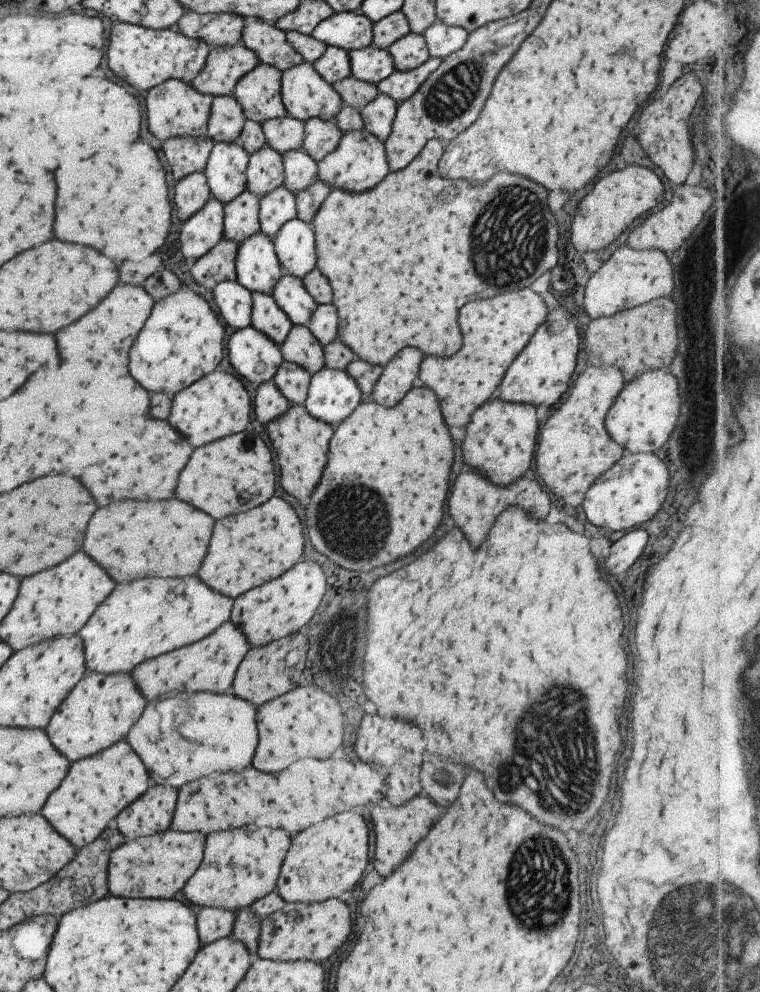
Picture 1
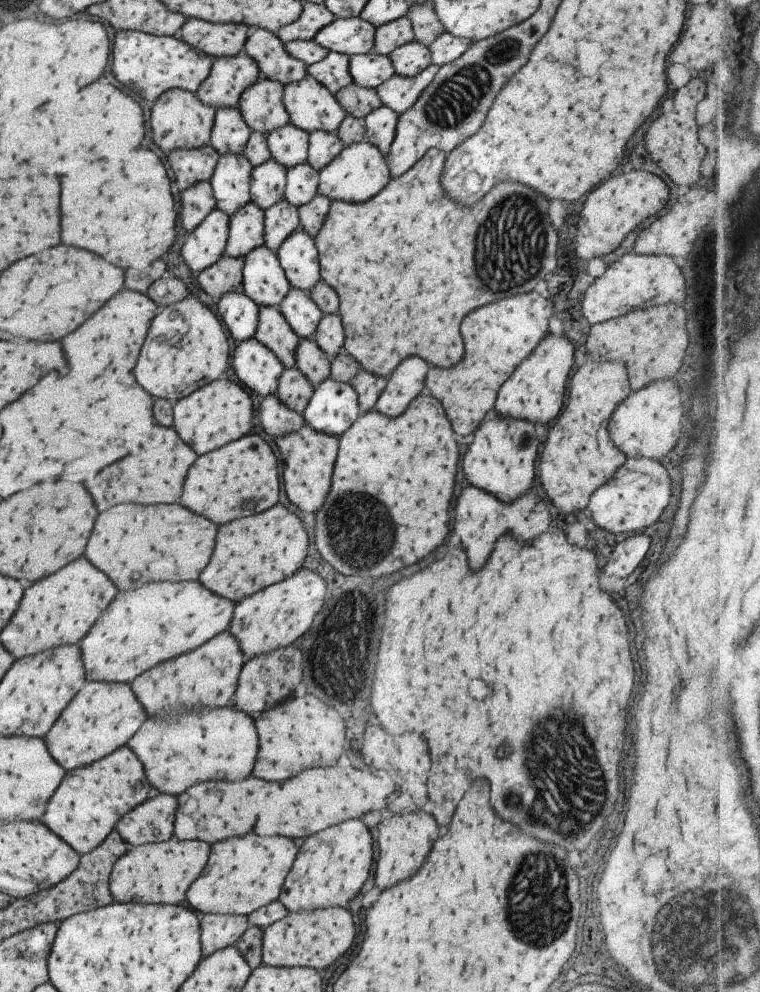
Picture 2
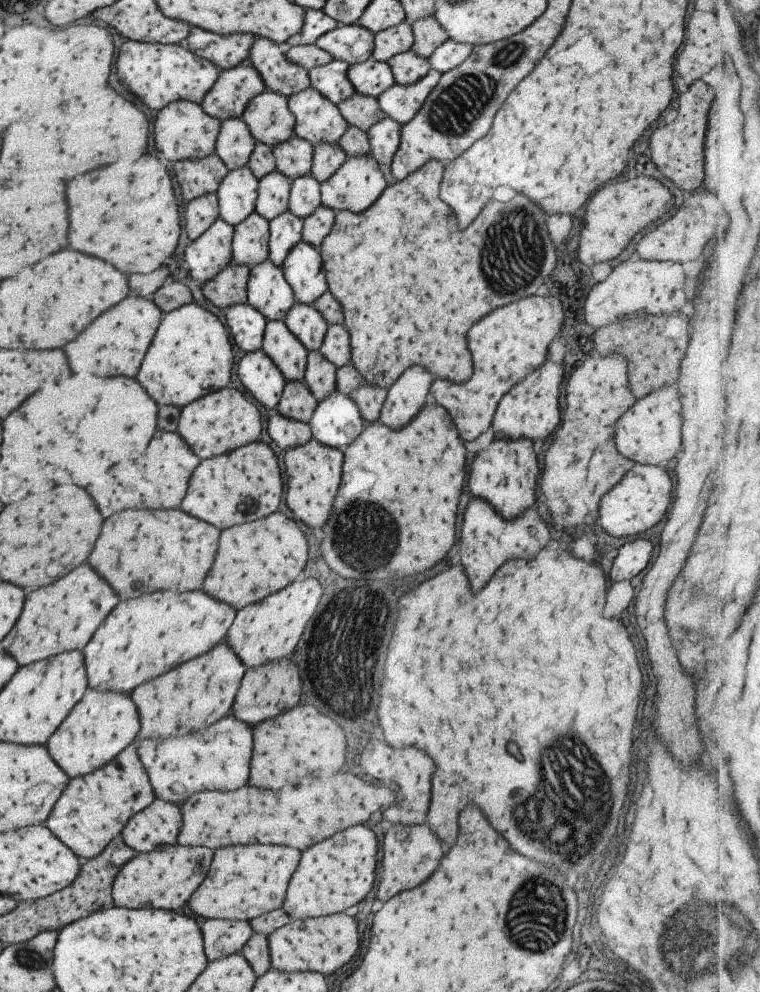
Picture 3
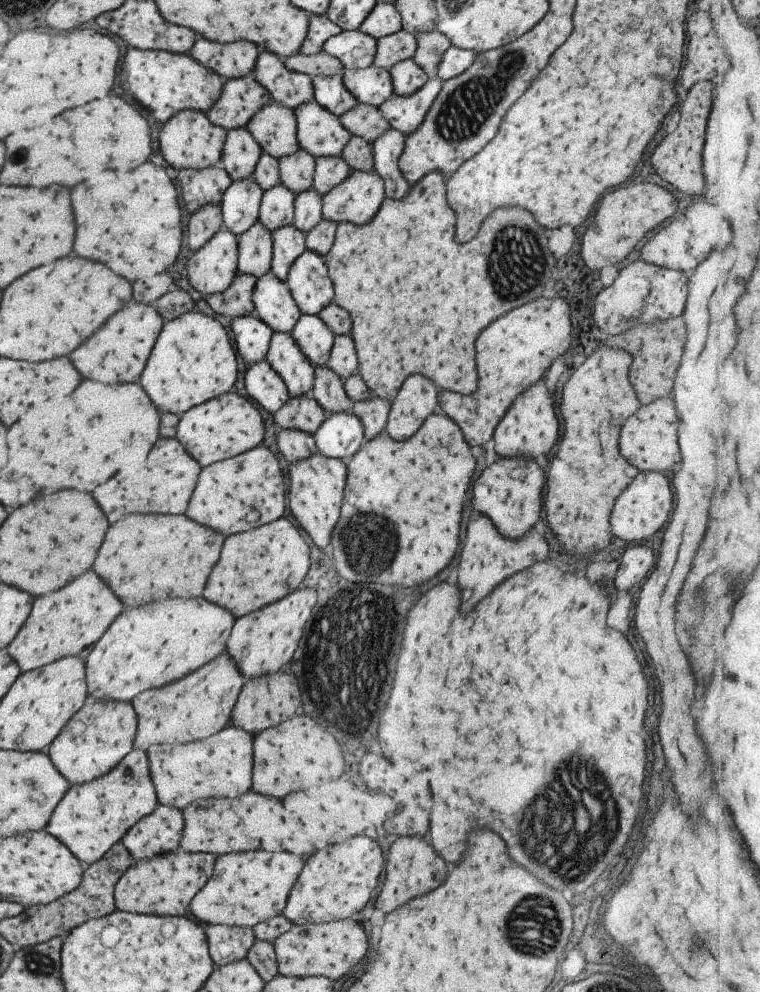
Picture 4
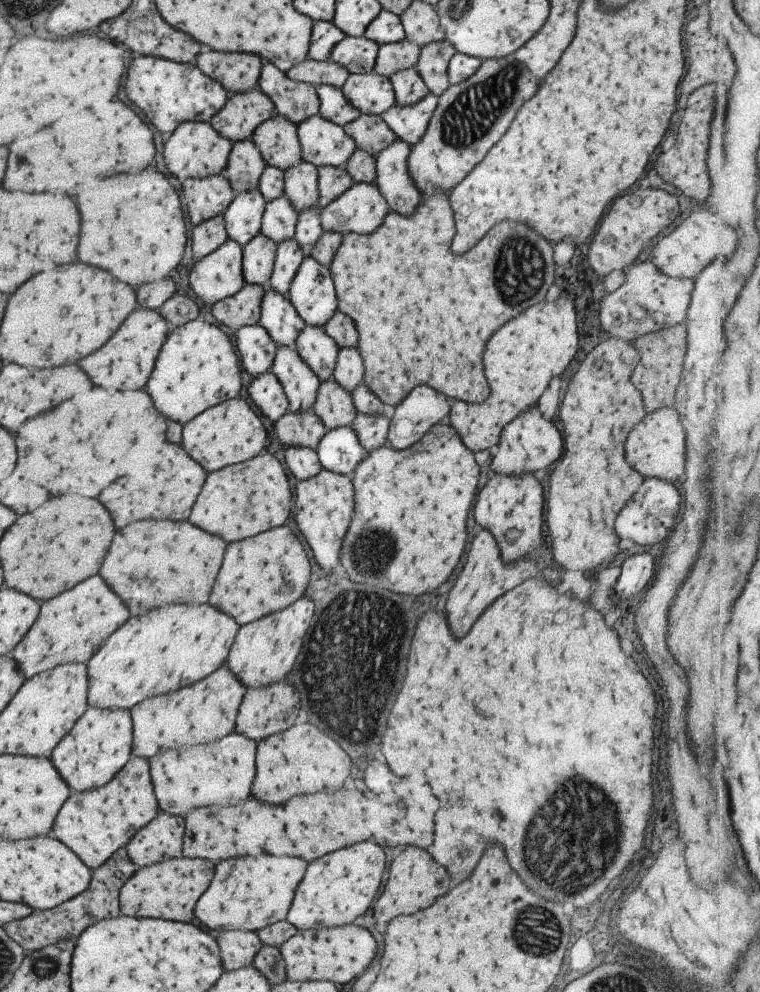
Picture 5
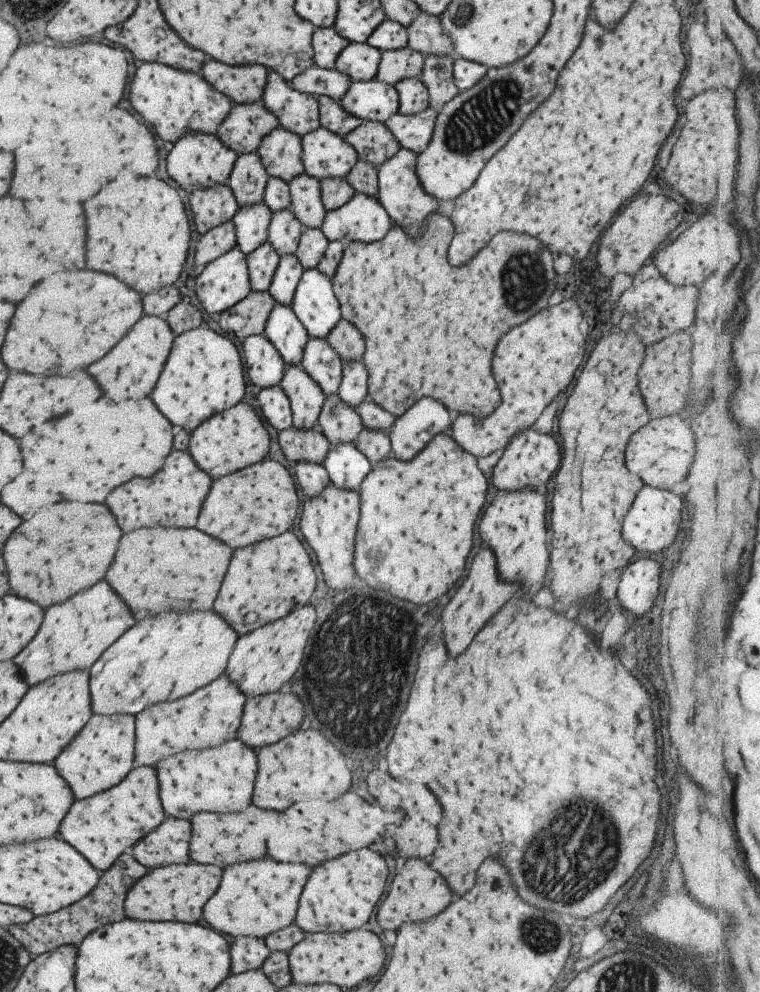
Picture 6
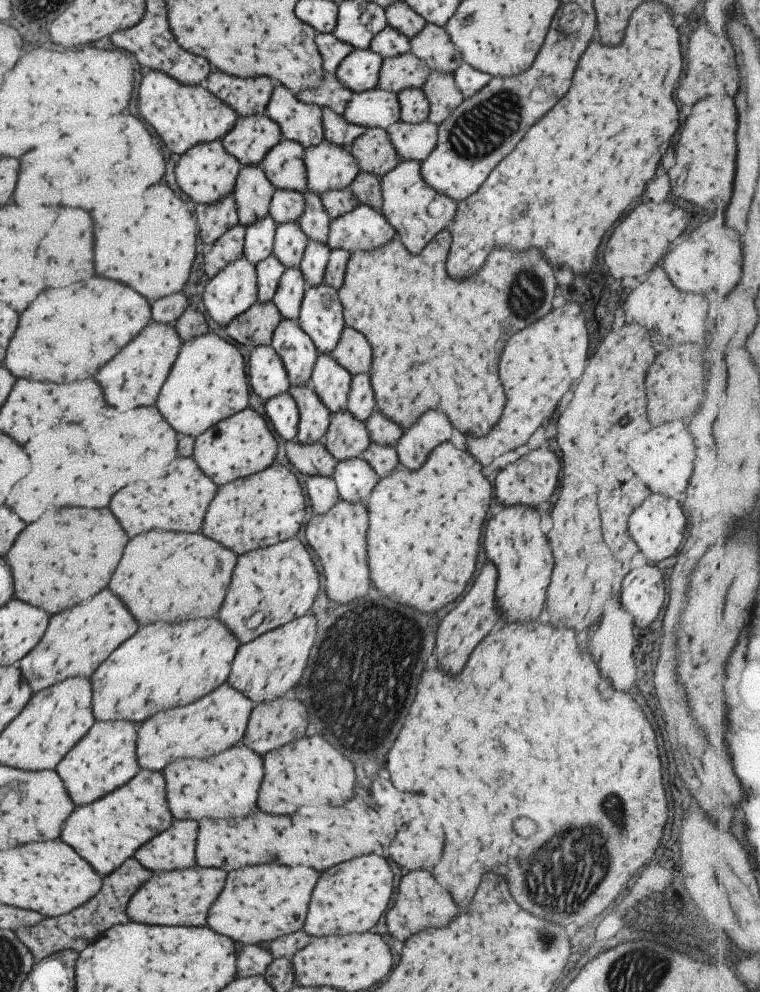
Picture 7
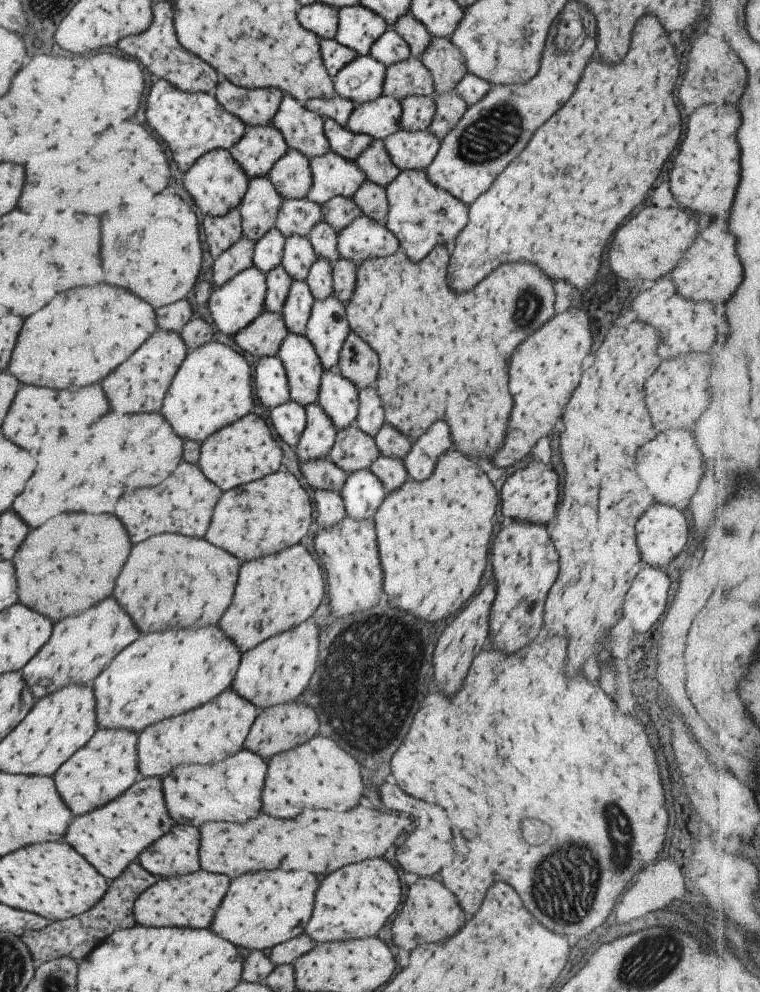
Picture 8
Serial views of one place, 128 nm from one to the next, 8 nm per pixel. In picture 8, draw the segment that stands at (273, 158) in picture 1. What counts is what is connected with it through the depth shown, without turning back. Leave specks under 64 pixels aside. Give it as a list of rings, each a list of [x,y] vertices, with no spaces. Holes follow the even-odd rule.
[[[287,236],[284,238],[283,256],[281,266],[290,276],[291,280],[305,280],[311,264],[315,264],[315,253],[312,252],[310,242],[301,236]]]

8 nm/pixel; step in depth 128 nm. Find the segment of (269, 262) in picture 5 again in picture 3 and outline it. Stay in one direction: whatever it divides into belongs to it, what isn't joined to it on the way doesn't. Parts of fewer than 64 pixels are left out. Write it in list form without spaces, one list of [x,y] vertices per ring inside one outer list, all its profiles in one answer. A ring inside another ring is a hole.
[[[255,211],[233,227],[231,262],[253,268],[268,259],[268,222]]]

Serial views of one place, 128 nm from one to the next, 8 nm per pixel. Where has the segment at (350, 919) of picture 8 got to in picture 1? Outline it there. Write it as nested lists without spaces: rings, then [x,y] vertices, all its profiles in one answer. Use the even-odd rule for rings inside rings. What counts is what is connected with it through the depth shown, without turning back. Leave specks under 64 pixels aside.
[[[355,812],[335,814],[319,824],[307,826],[293,836],[291,846],[281,862],[277,894],[291,904],[309,904],[341,896],[361,878],[367,864],[367,848],[367,828],[363,818]]]

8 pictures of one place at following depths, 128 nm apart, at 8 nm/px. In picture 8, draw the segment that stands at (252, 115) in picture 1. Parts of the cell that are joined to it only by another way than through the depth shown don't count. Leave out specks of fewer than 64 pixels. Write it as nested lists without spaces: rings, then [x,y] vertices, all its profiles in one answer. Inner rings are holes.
[[[289,148],[271,166],[266,177],[279,193],[279,196],[289,200],[306,198],[312,183],[308,158]]]

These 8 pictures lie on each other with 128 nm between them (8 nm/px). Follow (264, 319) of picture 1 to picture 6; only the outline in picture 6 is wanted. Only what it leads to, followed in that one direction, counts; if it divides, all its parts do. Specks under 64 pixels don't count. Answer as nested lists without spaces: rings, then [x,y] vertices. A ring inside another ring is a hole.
[[[286,366],[278,384],[287,396],[295,430],[313,430],[325,396],[319,386],[298,366]]]

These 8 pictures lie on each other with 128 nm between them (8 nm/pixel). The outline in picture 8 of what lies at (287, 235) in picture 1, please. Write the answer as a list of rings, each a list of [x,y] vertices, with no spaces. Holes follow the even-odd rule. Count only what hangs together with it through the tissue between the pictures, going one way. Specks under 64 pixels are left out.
[[[335,297],[313,299],[305,336],[313,347],[323,370],[333,370],[339,360],[339,350],[350,331],[345,320],[344,304]]]

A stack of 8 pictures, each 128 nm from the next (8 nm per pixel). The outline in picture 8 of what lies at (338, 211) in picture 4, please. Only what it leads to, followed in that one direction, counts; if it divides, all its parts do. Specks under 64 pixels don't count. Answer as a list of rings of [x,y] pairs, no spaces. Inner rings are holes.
[[[363,214],[336,232],[336,236],[339,257],[350,260],[355,266],[369,258],[391,256],[399,248],[397,238],[385,225]]]

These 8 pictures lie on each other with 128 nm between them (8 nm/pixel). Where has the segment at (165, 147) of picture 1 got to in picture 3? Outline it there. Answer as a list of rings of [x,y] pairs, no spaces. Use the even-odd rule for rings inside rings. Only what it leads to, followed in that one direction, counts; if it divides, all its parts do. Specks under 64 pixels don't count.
[[[215,153],[201,160],[174,162],[172,169],[185,203],[203,194],[217,192],[221,180],[225,178],[228,171]]]

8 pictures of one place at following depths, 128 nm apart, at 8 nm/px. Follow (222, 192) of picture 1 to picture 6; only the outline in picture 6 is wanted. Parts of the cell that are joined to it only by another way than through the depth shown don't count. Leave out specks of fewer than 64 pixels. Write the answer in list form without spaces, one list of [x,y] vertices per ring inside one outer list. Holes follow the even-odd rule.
[[[264,203],[237,209],[230,221],[235,228],[236,246],[245,256],[267,242],[267,226],[270,220],[271,212]]]

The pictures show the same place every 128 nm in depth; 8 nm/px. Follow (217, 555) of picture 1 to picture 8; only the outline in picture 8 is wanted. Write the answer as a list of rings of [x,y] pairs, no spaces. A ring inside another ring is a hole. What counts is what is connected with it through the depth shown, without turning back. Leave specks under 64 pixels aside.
[[[300,543],[277,554],[243,562],[237,574],[231,604],[219,618],[219,628],[245,652],[290,628],[299,626],[315,612],[323,598],[323,578],[317,562]]]

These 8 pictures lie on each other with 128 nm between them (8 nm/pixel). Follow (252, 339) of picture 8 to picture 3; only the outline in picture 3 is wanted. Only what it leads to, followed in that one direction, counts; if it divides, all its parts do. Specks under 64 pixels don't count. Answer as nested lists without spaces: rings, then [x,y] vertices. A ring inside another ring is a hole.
[[[230,262],[215,278],[200,286],[203,296],[221,310],[235,304],[245,304],[249,269],[248,266],[237,266]]]

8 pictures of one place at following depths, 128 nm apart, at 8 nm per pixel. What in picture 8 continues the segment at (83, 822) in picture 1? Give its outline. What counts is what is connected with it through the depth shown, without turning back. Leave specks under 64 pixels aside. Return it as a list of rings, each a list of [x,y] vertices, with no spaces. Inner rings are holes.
[[[141,778],[136,780],[121,796],[107,802],[83,816],[69,821],[65,836],[60,838],[79,853],[101,876],[109,882],[115,880],[140,852],[149,844],[167,834],[174,822],[165,810],[161,780]]]

